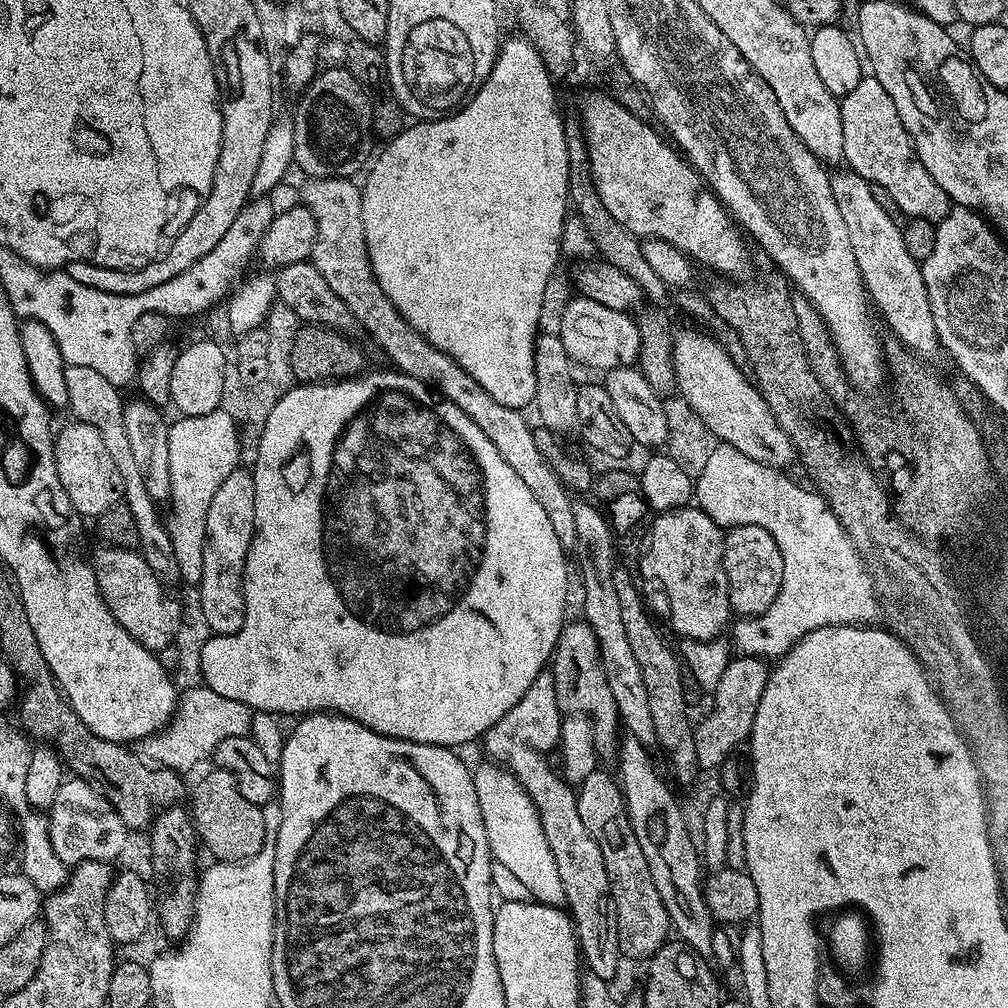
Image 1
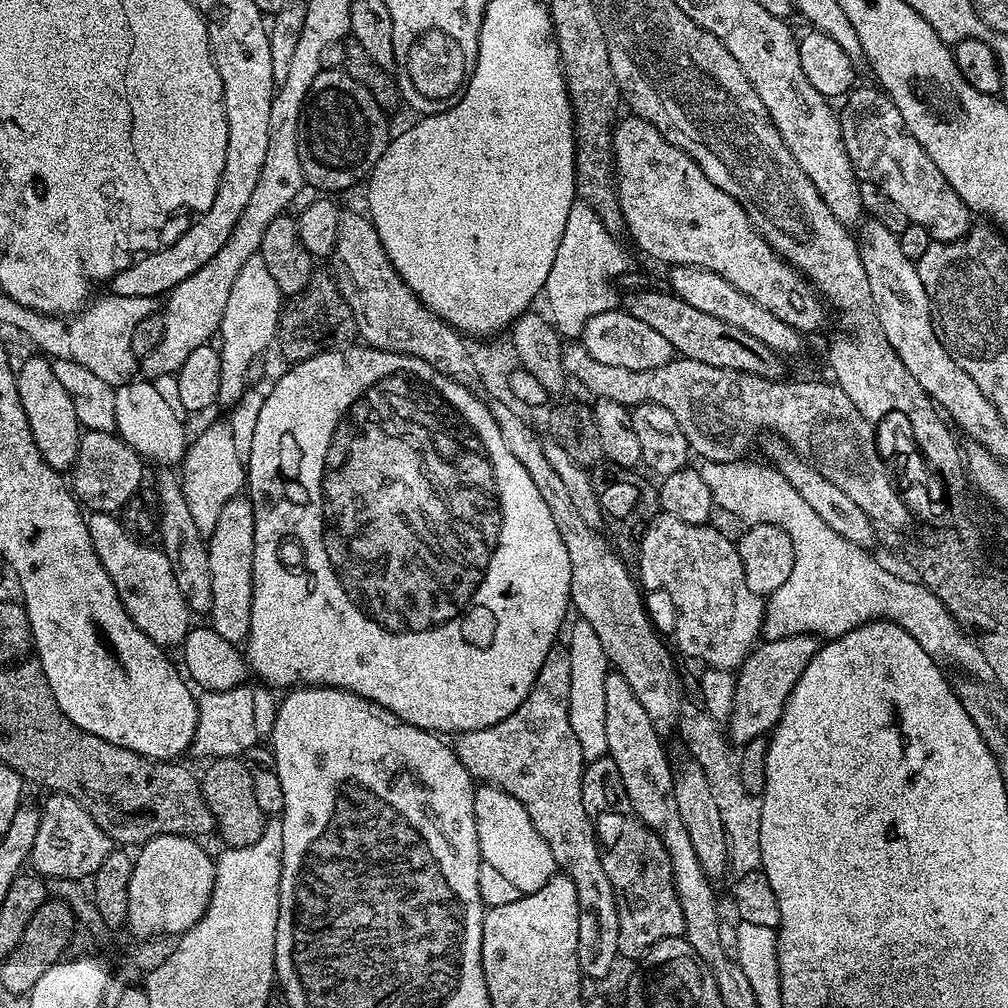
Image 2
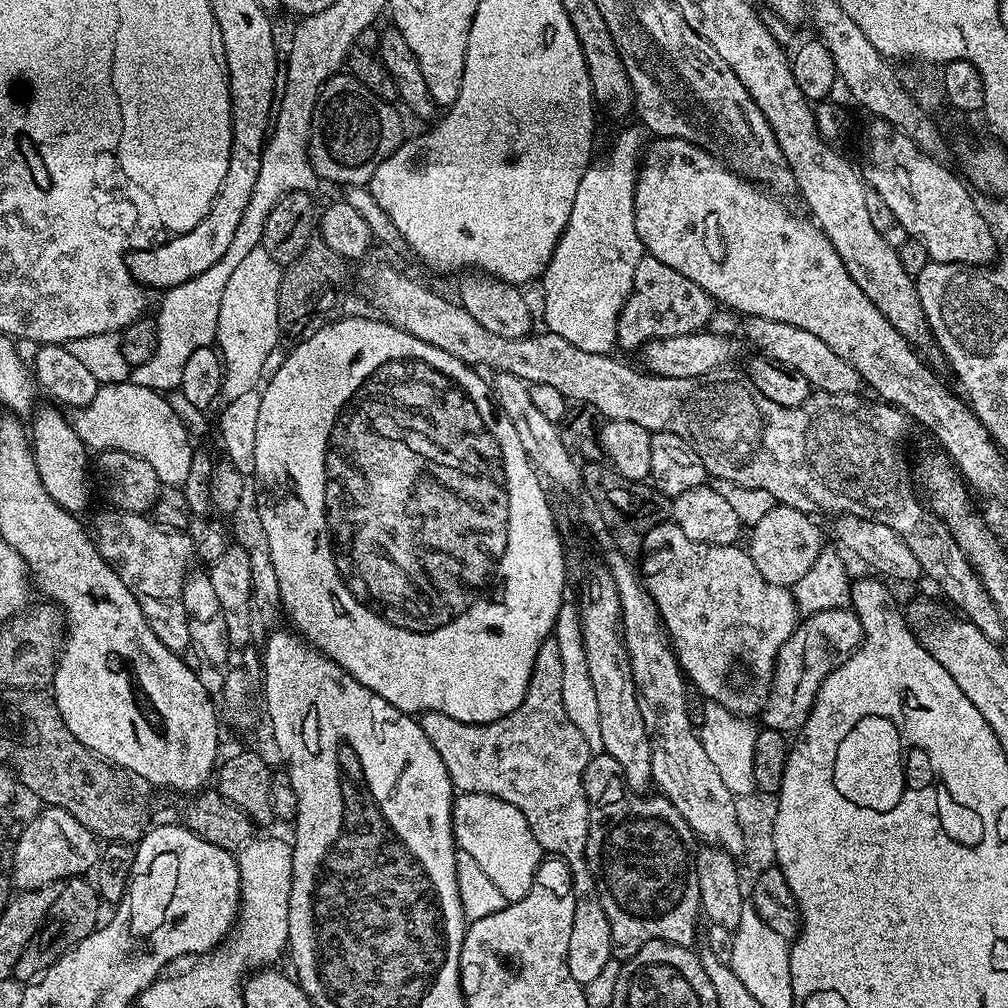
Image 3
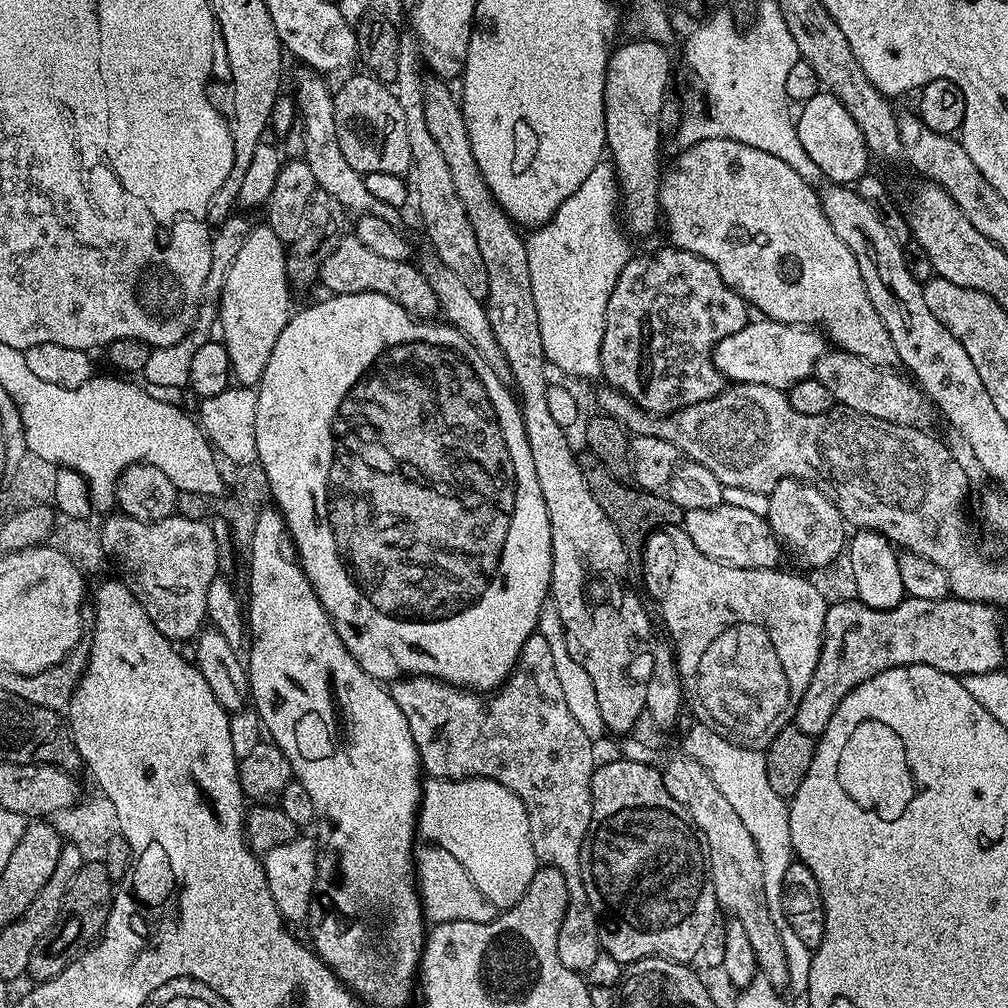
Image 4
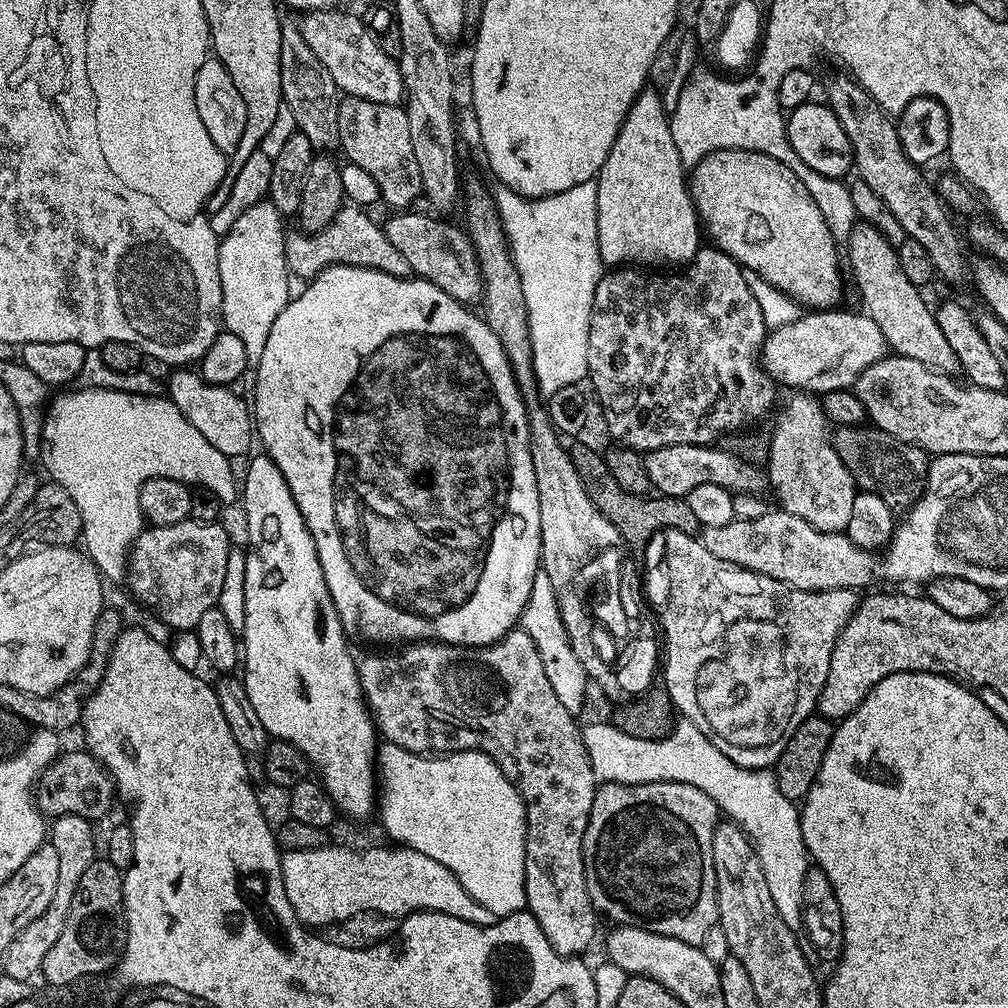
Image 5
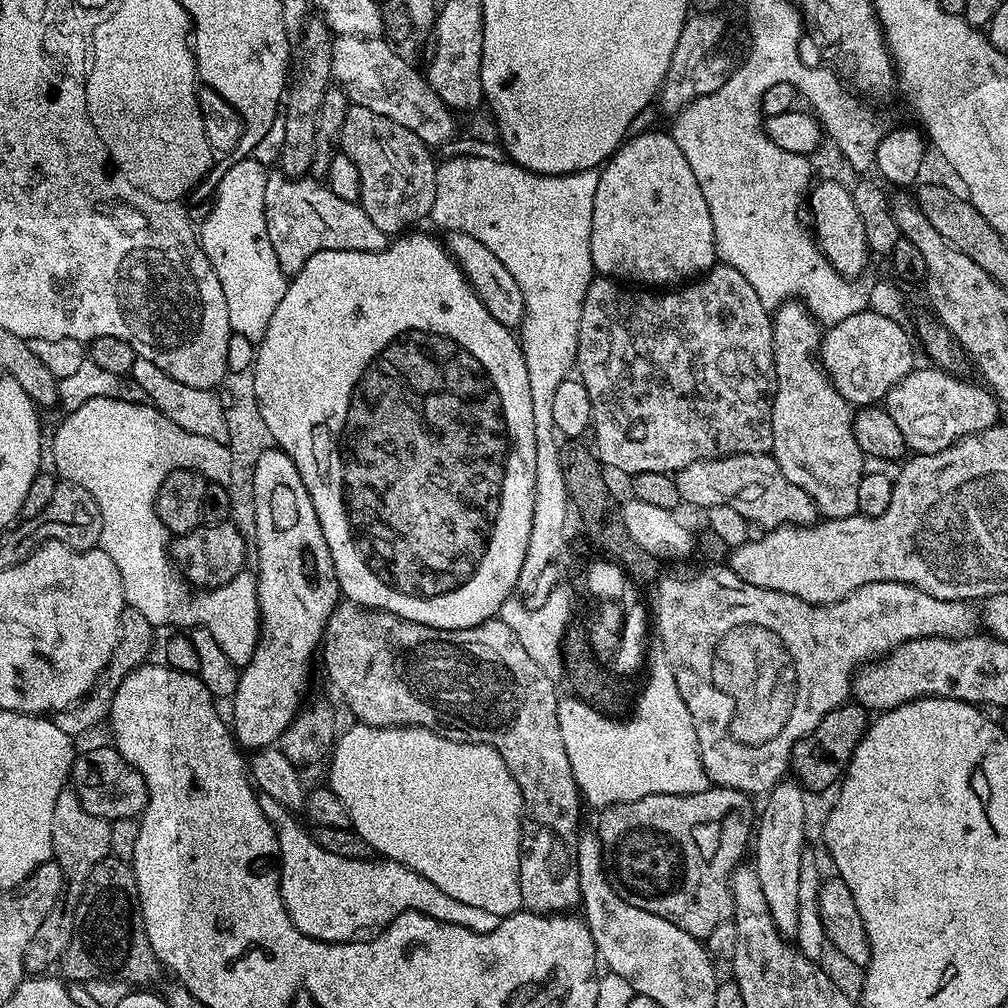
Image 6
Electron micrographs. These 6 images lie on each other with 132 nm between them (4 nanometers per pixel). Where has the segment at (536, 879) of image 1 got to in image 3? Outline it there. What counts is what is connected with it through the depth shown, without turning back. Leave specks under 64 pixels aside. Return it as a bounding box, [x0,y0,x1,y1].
[452,792,542,901]

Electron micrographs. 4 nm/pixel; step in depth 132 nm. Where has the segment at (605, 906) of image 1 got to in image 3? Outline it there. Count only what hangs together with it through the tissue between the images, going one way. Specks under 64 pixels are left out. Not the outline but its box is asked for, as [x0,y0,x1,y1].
[418,635,614,986]

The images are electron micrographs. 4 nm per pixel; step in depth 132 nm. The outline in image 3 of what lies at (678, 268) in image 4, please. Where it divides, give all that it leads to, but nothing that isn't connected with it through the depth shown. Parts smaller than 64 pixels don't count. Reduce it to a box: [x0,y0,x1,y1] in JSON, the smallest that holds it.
[616,255,714,349]

